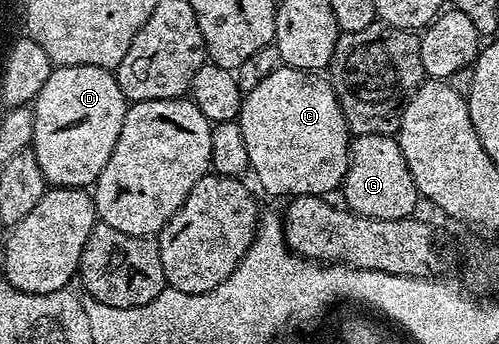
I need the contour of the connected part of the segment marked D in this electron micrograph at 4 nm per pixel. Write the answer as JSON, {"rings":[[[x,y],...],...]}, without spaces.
{"rings":[[[89,65],[55,67],[49,81],[45,81],[39,96],[33,100],[35,127],[31,131],[30,146],[46,182],[57,187],[90,188],[113,153],[128,106],[129,101],[121,93],[114,74],[108,68]]]}

